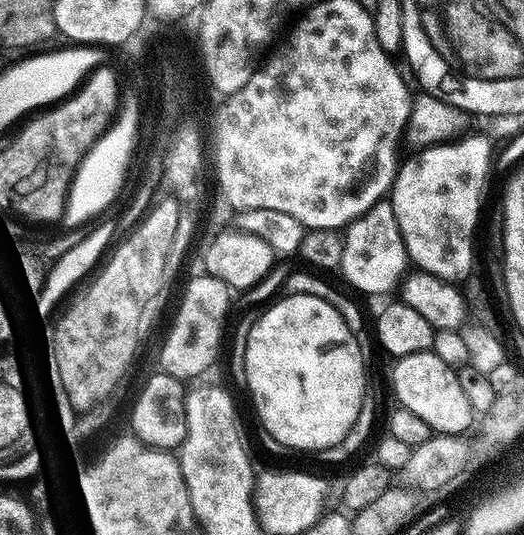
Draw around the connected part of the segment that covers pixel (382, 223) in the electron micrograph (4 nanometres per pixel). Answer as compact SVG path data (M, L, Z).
M381 199L374 207L346 226L342 233L343 247L339 272L360 293L388 293L397 288L402 276L409 270L410 258L391 200Z

